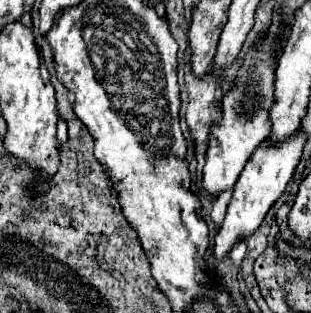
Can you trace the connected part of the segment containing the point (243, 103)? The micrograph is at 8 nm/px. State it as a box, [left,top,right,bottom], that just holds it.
[202,38,278,196]

